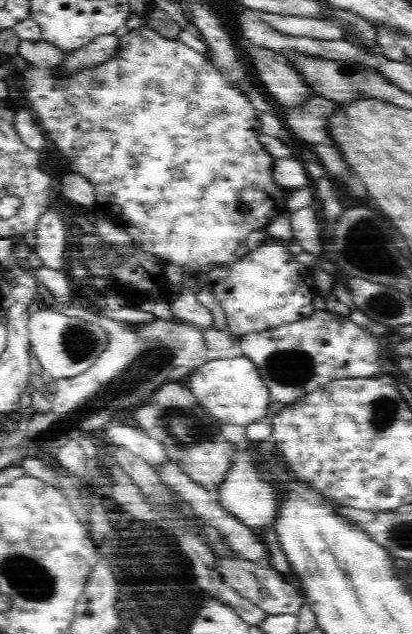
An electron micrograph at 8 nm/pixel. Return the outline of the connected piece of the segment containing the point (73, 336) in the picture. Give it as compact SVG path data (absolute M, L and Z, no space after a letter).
M41 305L36 312L31 312L27 327L32 354L38 358L42 370L56 380L72 379L86 372L108 346L108 331L104 327L56 312L52 307Z

